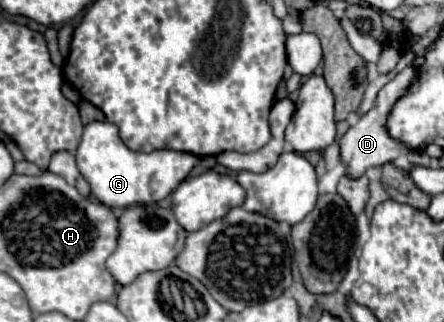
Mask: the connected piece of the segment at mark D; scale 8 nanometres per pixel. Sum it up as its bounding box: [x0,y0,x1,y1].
[340,68,414,178]

